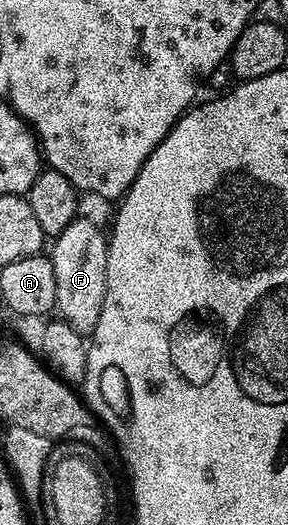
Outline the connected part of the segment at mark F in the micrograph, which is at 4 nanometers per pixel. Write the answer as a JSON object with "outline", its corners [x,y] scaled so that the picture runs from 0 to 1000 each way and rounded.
{"outline":[[[274,410],[181,461],[177,495],[191,509],[191,583],[208,610],[229,611],[260,630],[285,638],[319,638],[344,615],[344,592],[358,592],[358,562],[372,554],[372,478],[378,463],[368,438],[347,436],[323,421],[306,421],[295,410]]]}

